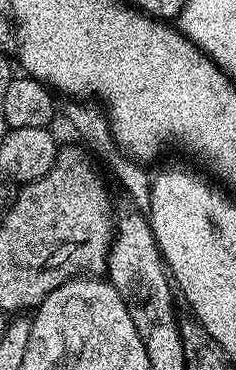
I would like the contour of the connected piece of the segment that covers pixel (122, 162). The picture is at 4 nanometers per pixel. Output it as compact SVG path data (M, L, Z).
M71 98L61 99L55 103L53 118L48 127L50 134L59 145L79 144L103 154L107 164L114 172L115 178L132 198L133 207L148 212L151 208L151 175L127 152L121 150L110 131L110 124L105 111L97 103L85 102Z

